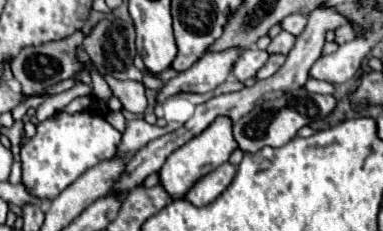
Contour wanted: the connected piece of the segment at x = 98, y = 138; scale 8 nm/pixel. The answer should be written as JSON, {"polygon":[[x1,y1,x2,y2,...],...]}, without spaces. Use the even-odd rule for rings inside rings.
{"polygon":[[61,111,35,123,35,127,35,135,21,147,21,183,37,199,55,199,87,169,113,157,121,143,121,133,95,111,79,111,73,115]]}

